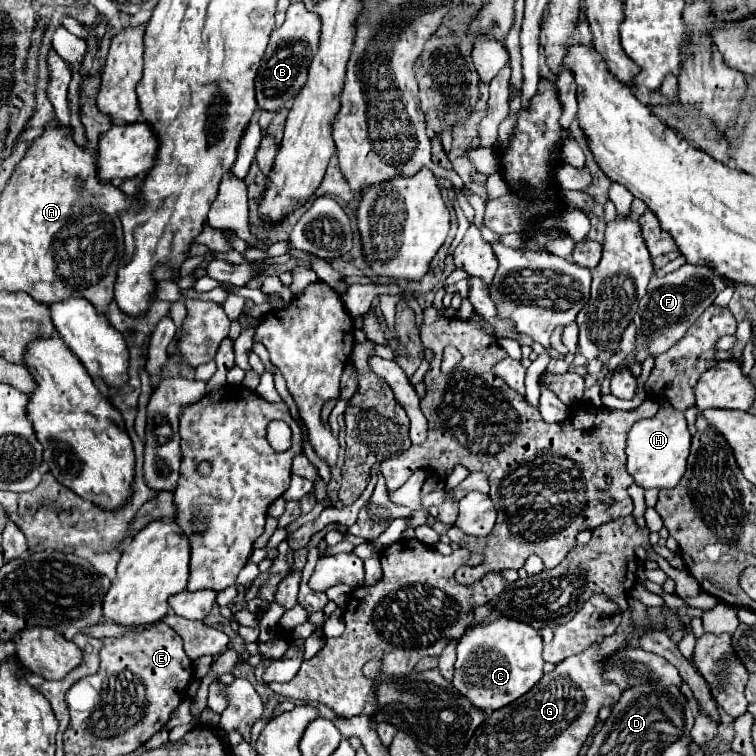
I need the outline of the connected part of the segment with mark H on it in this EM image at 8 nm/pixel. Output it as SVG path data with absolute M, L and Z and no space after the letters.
M665 401L660 402L660 408L662 409L659 409L654 417L636 421L626 437L626 469L634 477L634 481L644 489L676 487L686 471L686 459L690 453L692 437L686 427L684 413L672 411L672 405Z

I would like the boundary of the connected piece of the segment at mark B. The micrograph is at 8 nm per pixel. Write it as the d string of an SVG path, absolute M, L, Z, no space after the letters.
M302 1L292 3L286 11L286 21L282 27L274 29L270 35L268 49L260 61L260 69L256 75L256 101L260 109L278 111L288 105L298 91L304 87L308 77L308 67L312 63L314 53L320 43L320 15L306 9Z

